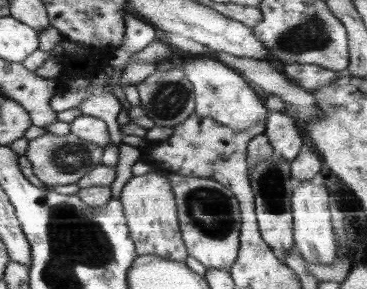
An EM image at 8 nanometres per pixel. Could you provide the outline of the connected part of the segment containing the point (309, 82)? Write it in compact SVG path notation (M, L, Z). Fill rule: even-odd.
M285 64L284 77L298 85L304 91L312 92L322 86L332 84L340 75L350 75L348 69L344 71L334 71L314 64Z

